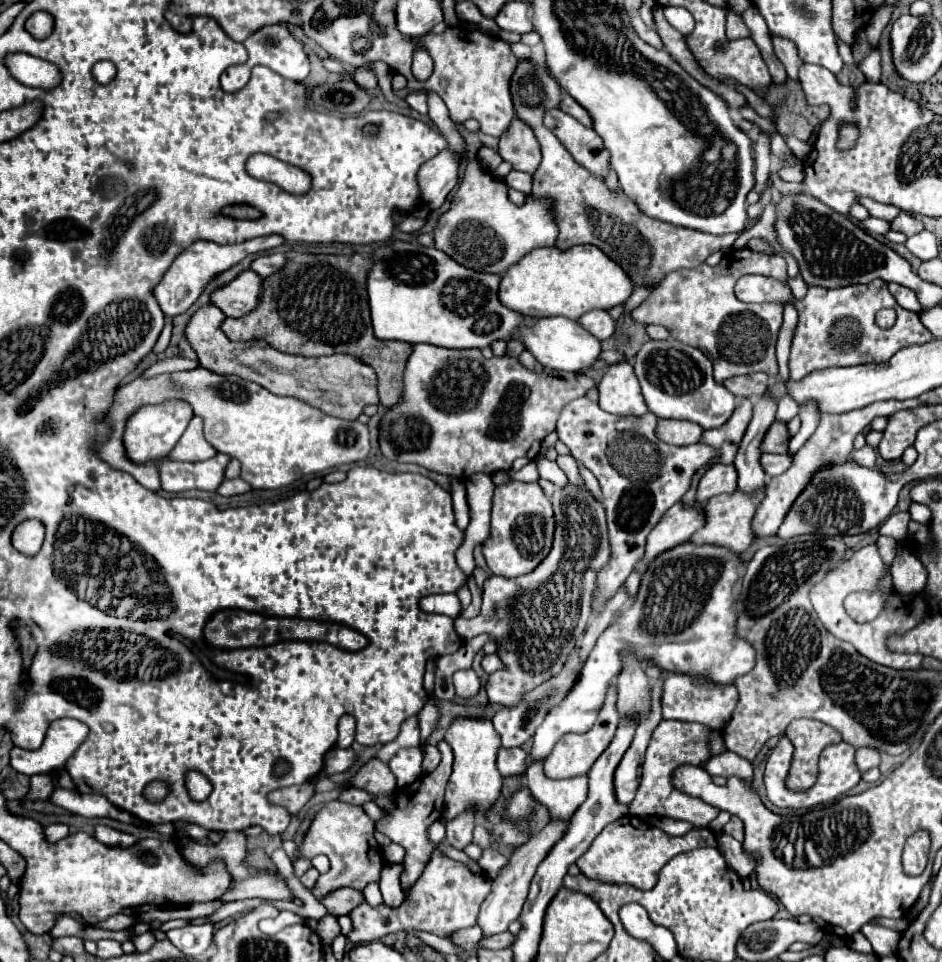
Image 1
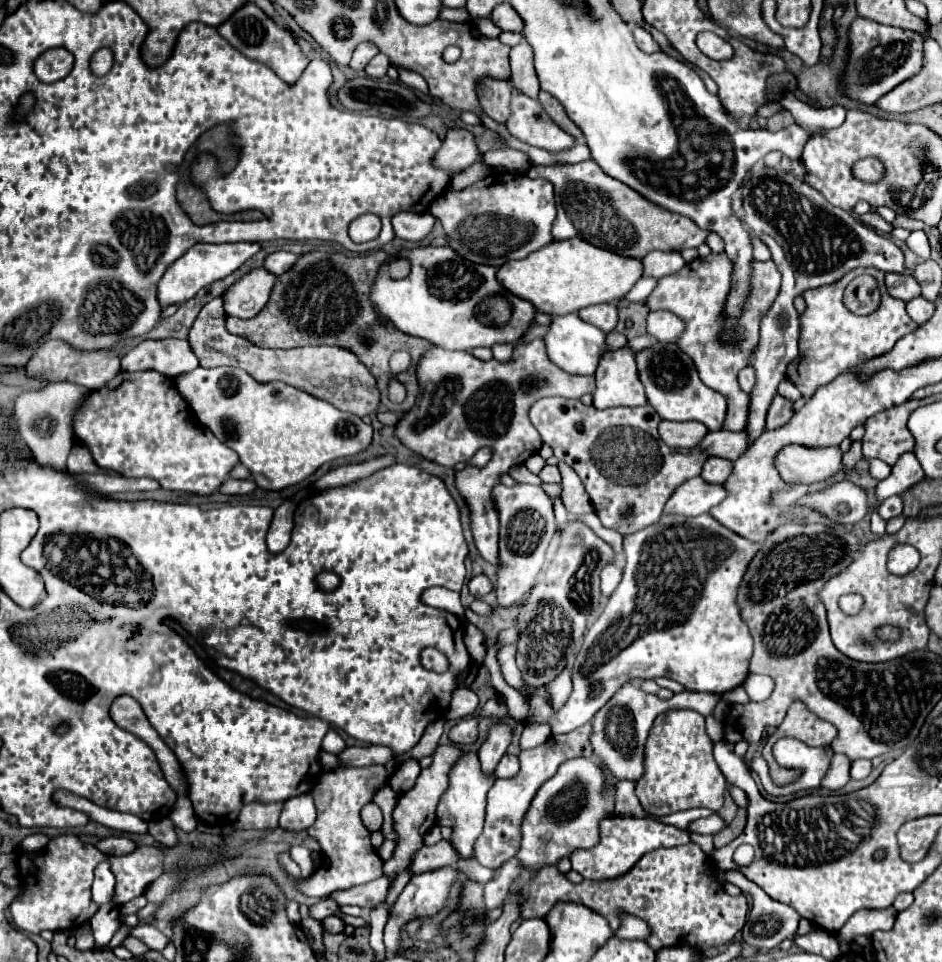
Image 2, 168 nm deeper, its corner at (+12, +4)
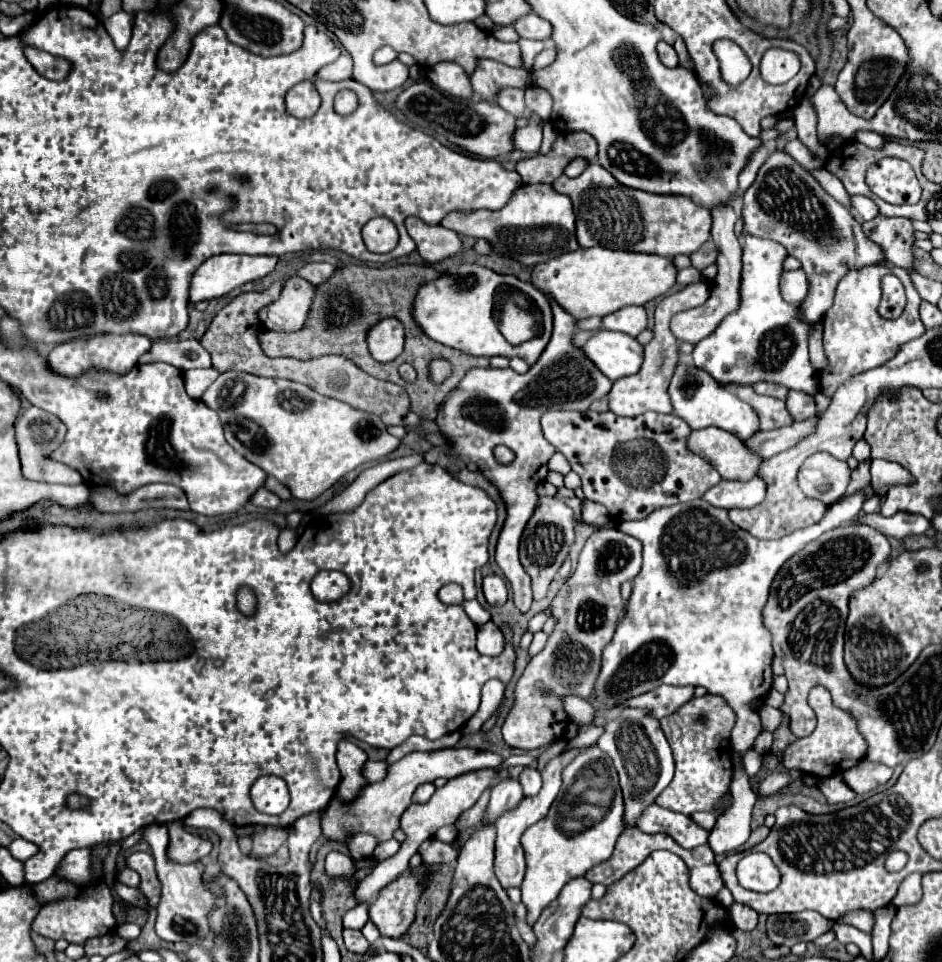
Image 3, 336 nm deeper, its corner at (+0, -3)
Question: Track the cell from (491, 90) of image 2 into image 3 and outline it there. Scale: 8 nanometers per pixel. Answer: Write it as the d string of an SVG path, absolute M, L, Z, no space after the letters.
M483 58L477 62L477 68L473 70L471 84L475 94L481 100L489 100L495 104L495 94L497 88L501 86L529 86L531 84L531 72L521 70L521 68L511 68L501 62Z

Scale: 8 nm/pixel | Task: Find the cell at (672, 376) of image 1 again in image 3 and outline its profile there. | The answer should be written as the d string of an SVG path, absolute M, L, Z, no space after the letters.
M685 364L677 366L669 386L669 396L671 396L673 412L685 418L685 422L689 422L693 430L715 426L731 434L737 434L737 438L741 440L747 440L759 432L757 412L747 402L739 400L731 390L721 390L721 386L713 382L713 378L709 378L705 372L697 370L695 366L685 366Z

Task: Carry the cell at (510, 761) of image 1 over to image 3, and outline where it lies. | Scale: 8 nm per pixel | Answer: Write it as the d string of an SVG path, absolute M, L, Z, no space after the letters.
M525 768L519 776L519 782L527 796L535 796L541 790L541 774L535 768Z

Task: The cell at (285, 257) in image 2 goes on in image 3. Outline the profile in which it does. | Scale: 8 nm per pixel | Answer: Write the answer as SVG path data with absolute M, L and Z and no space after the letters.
M319 262L319 264L307 264L307 266L303 266L297 274L299 274L301 278L305 278L305 280L309 280L309 282L313 282L313 284L319 286L319 284L327 282L337 270L339 270L337 266L331 266L331 264Z

